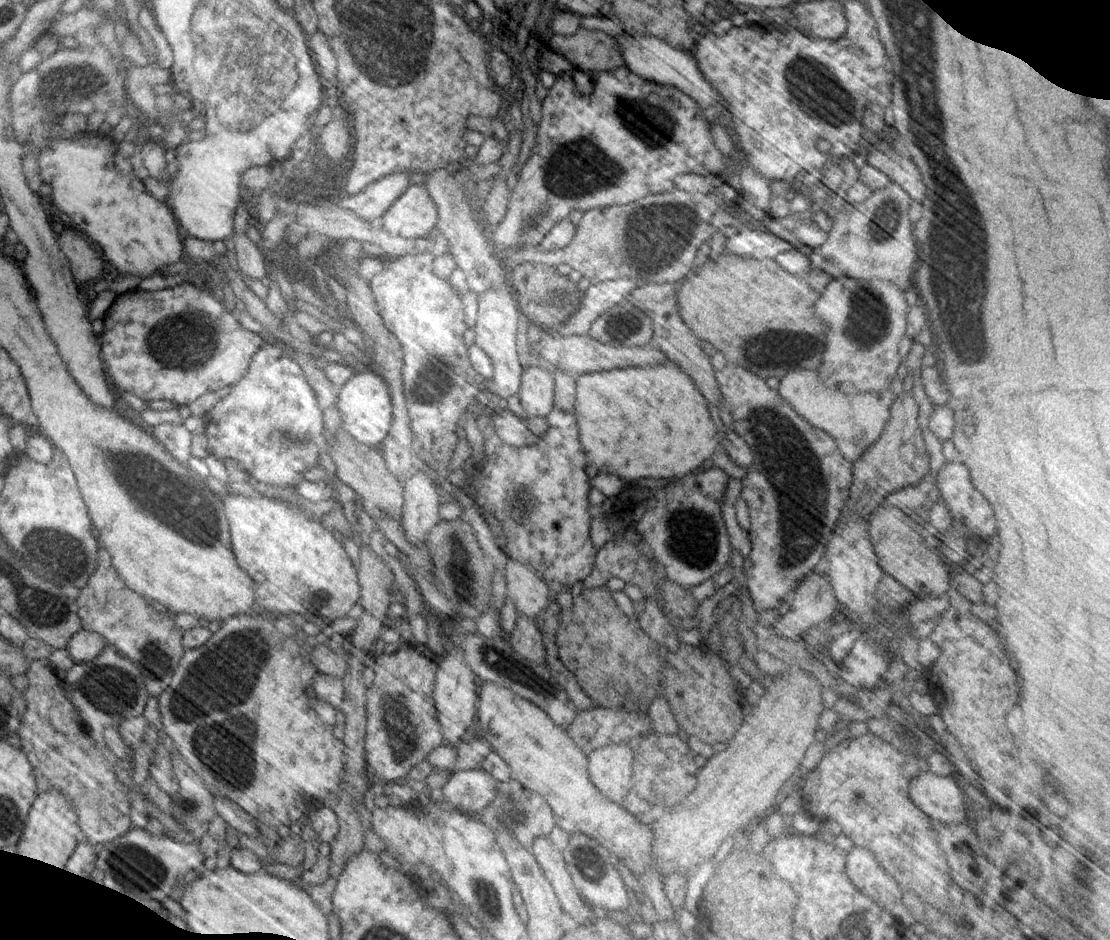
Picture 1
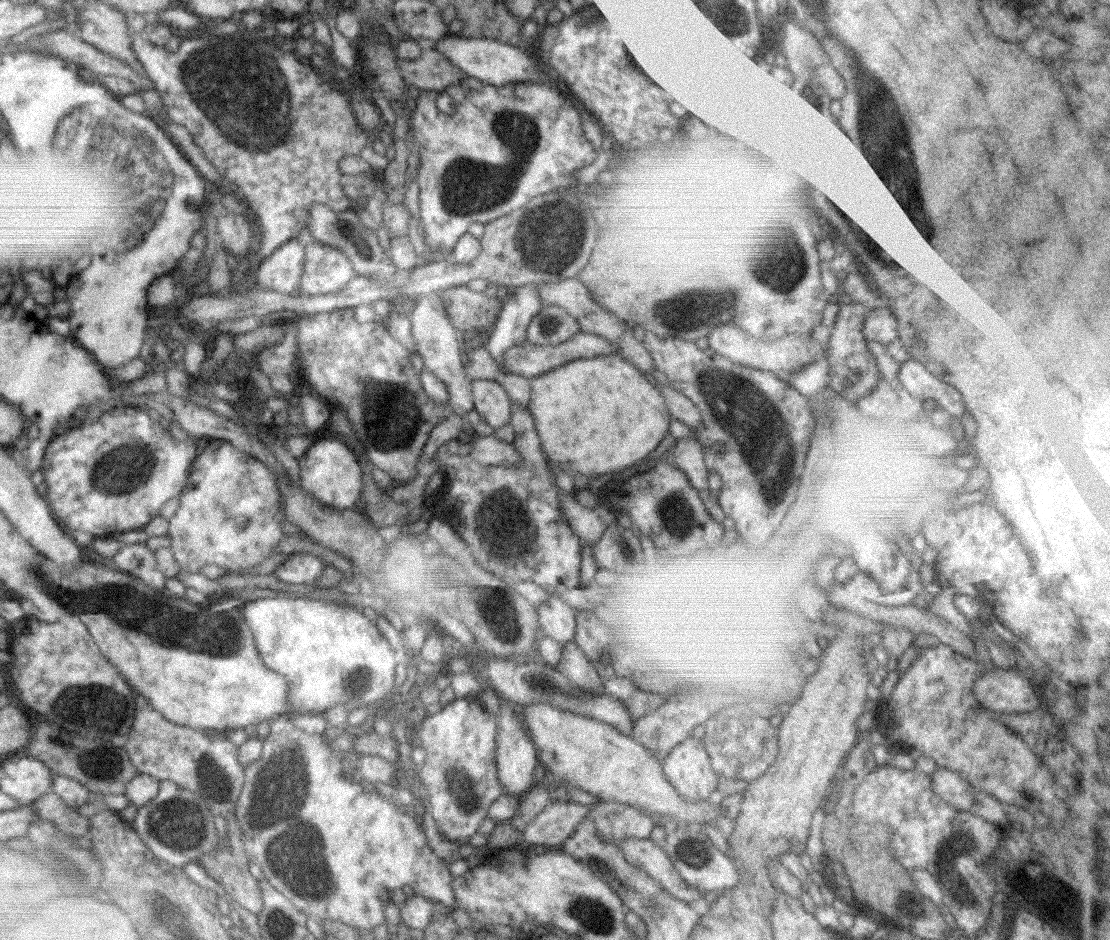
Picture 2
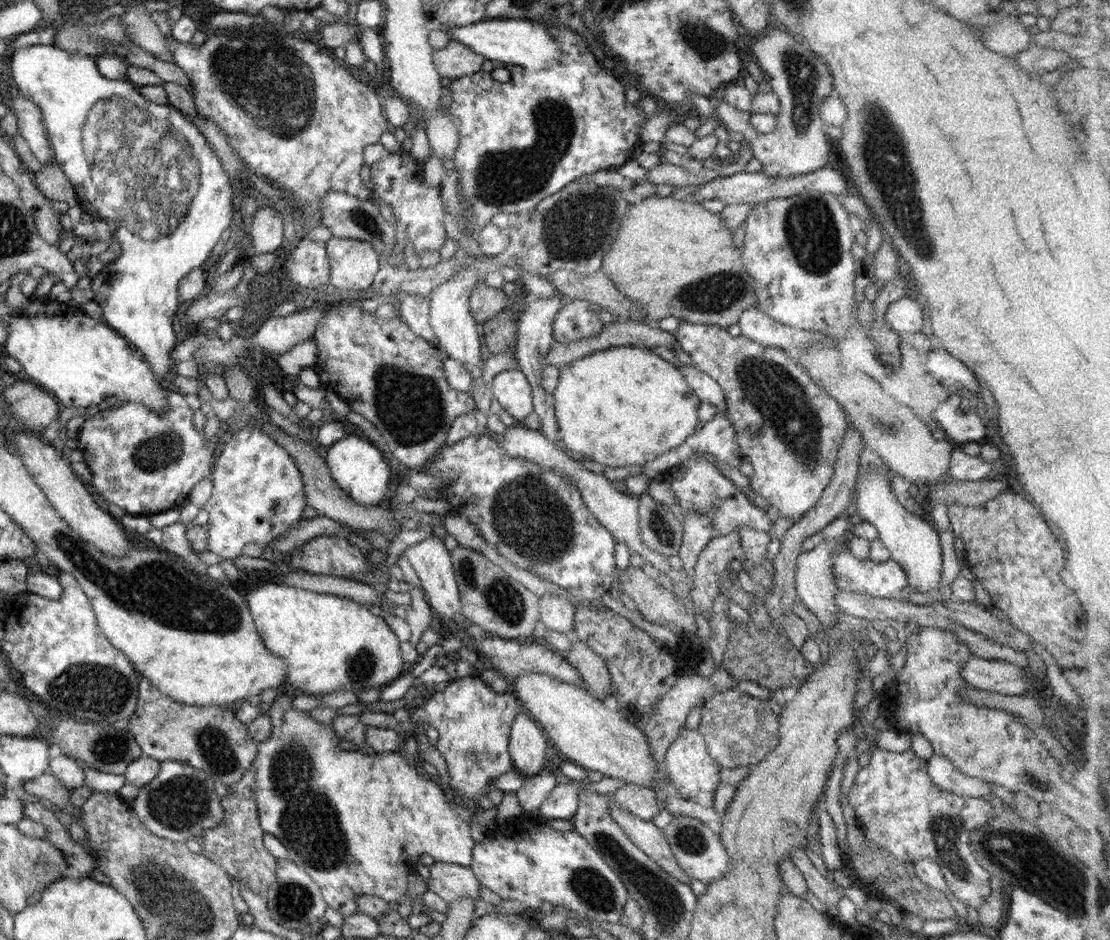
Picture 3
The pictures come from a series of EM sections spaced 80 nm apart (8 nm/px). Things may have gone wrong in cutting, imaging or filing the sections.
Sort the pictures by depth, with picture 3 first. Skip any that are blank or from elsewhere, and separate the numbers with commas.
3, 2, 1

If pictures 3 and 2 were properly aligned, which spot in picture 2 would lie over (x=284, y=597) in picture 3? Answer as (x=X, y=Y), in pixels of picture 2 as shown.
(x=283, y=613)

